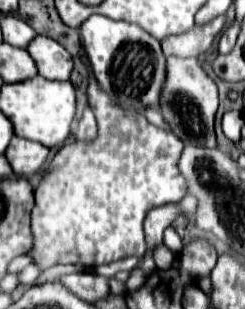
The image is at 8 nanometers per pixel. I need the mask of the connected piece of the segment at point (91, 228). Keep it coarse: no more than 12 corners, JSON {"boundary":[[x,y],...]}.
{"boundary":[[124,111],[34,189],[38,269],[144,257],[144,217],[180,203],[184,143]]}

